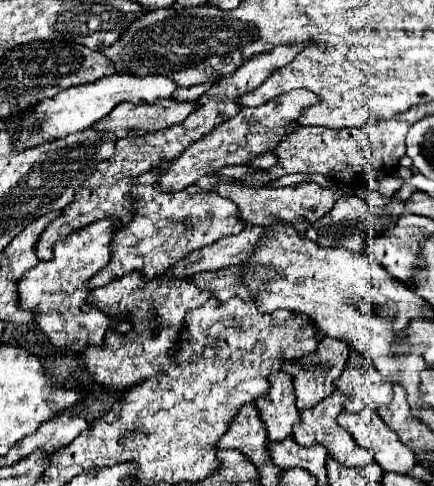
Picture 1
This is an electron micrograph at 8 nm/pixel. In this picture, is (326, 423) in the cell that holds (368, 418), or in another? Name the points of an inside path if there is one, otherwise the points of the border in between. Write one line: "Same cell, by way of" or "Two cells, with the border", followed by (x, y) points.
Two cells, with the border (344, 410), (336, 417), (338, 425), (349, 431), (349, 434), (363, 448), (369, 449), (374, 454), (374, 459)

